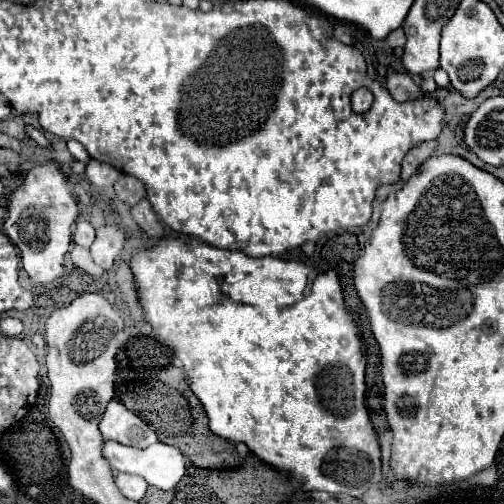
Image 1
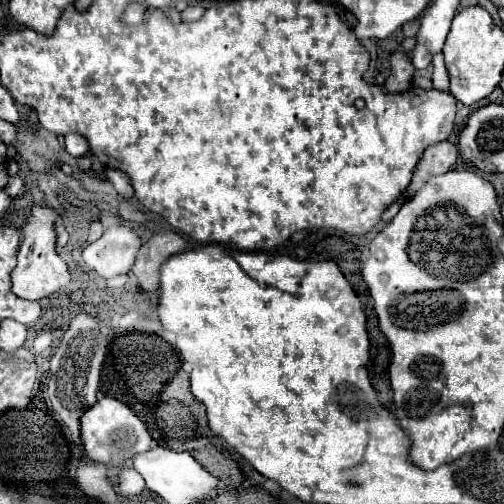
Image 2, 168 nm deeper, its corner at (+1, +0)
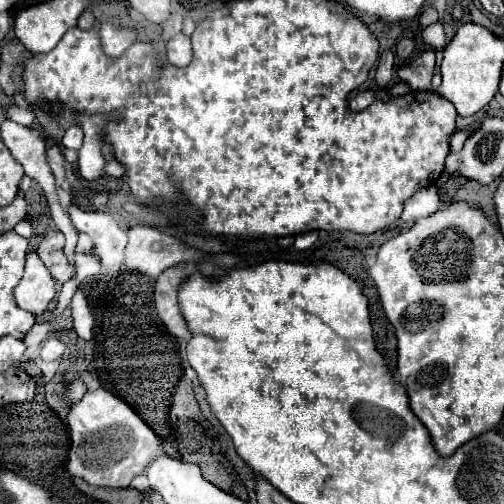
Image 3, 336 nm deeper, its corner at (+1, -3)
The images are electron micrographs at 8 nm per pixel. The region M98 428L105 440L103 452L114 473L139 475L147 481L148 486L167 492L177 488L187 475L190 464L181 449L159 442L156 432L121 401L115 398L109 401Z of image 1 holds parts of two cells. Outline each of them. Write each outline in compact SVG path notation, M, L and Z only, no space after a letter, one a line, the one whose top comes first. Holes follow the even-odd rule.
M115 398L106 406L98 428L105 441L116 441L129 447L146 449L159 442L156 432Z
M105 441L103 452L114 473L123 472L139 475L139 477L143 477L147 481L148 486L167 492L181 484L181 479L187 475L190 466L181 449L162 442L154 443L146 447L146 449L138 449L116 443L116 441Z

